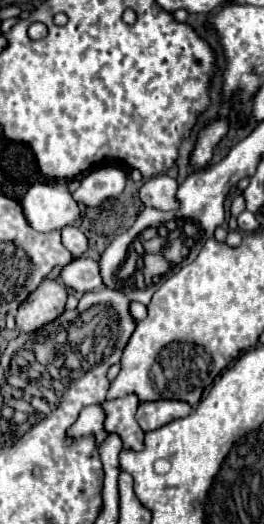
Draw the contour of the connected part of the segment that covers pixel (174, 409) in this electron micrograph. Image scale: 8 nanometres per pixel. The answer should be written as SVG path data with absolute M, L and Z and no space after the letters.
M153 401L141 403L137 409L137 423L143 431L153 431L167 425L173 419L187 417L191 407L183 401Z

